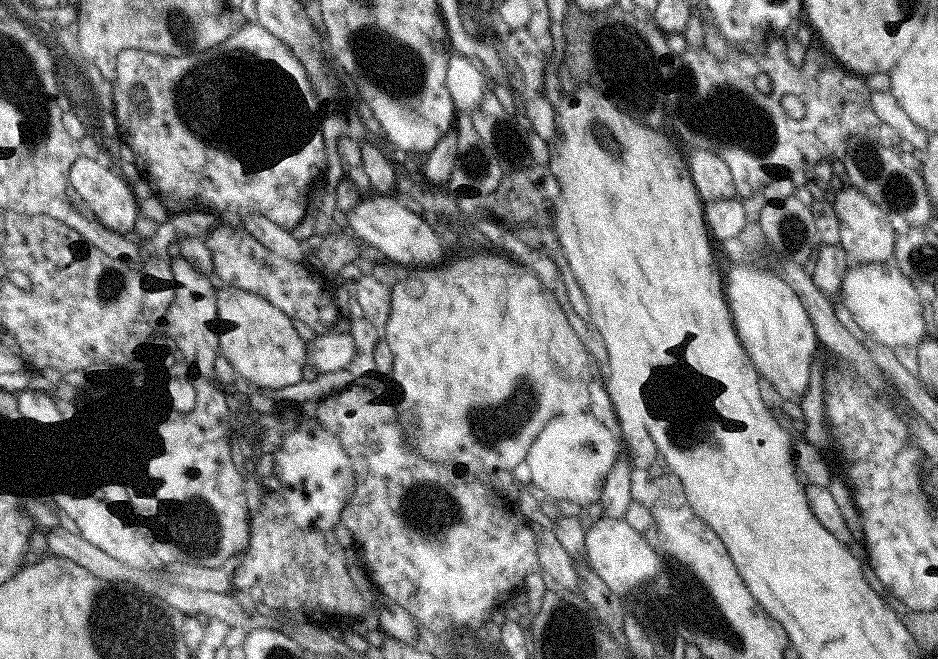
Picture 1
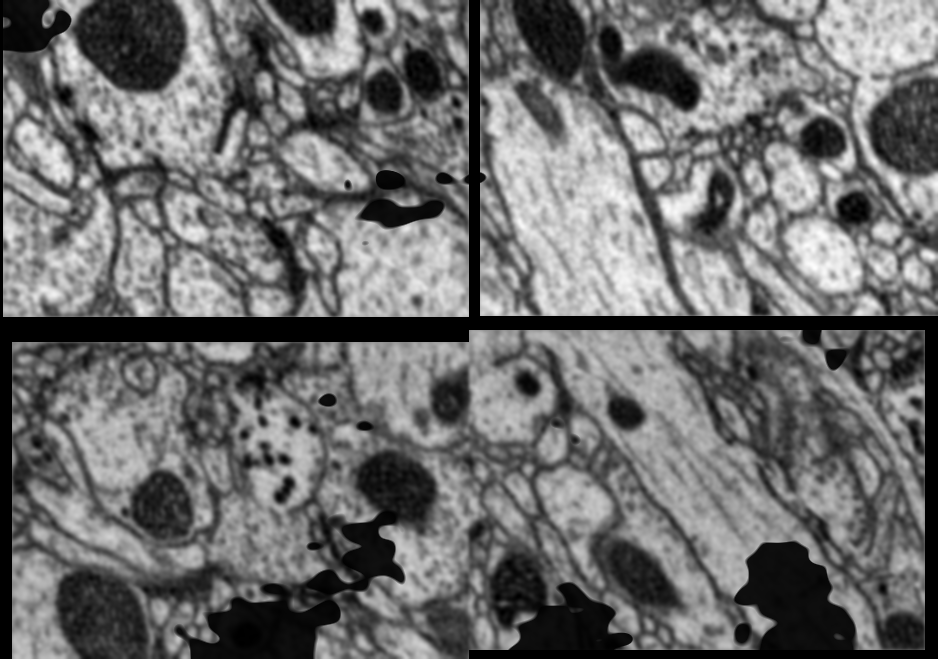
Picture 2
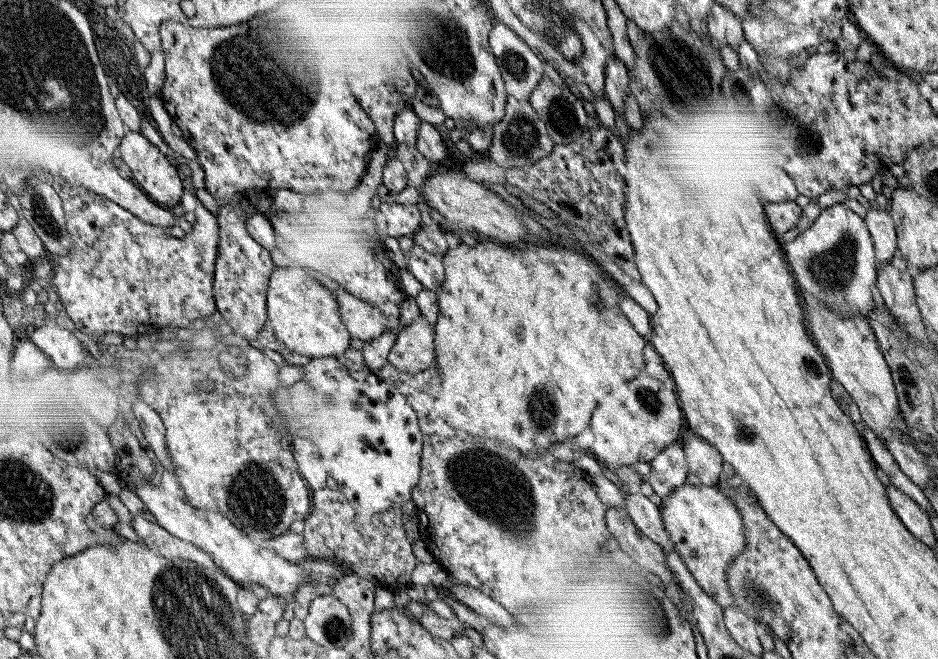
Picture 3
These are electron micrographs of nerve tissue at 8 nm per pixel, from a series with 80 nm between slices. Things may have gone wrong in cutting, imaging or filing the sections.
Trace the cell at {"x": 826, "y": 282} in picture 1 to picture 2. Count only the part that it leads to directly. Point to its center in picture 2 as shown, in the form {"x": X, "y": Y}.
{"x": 762, "y": 229}

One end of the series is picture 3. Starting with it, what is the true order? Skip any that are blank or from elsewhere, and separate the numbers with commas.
3, 2, 1

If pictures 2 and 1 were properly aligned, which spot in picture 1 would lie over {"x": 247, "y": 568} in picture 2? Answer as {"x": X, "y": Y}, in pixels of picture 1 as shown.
{"x": 277, "y": 593}

